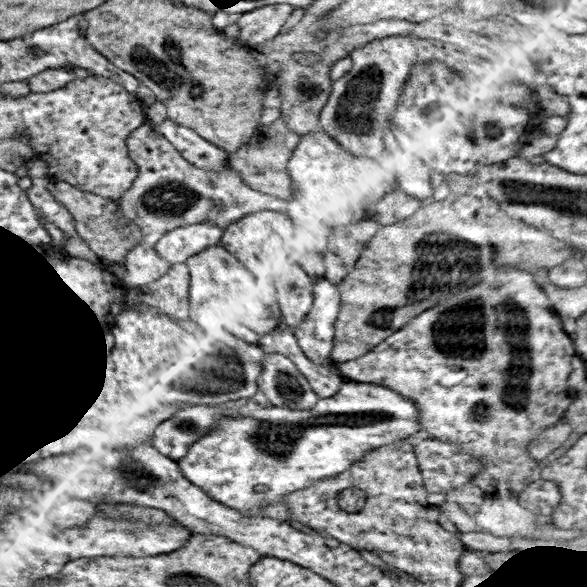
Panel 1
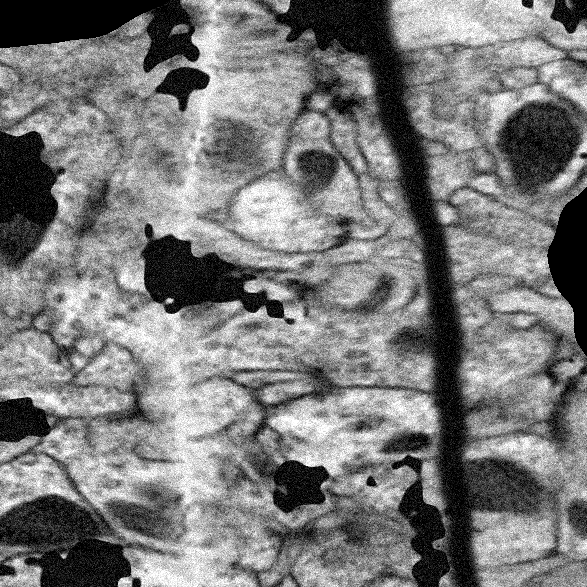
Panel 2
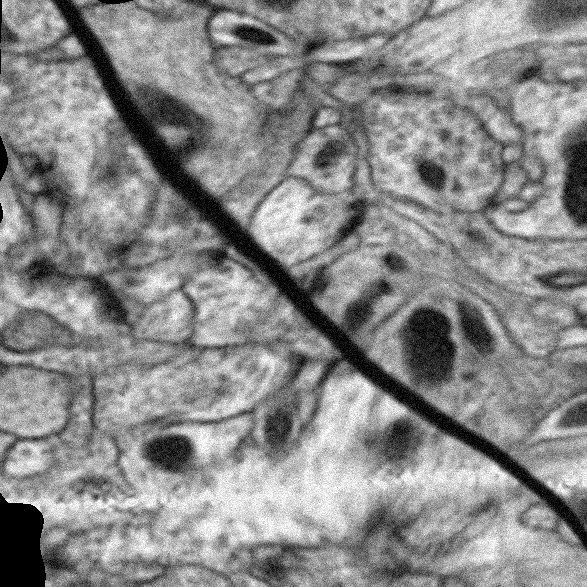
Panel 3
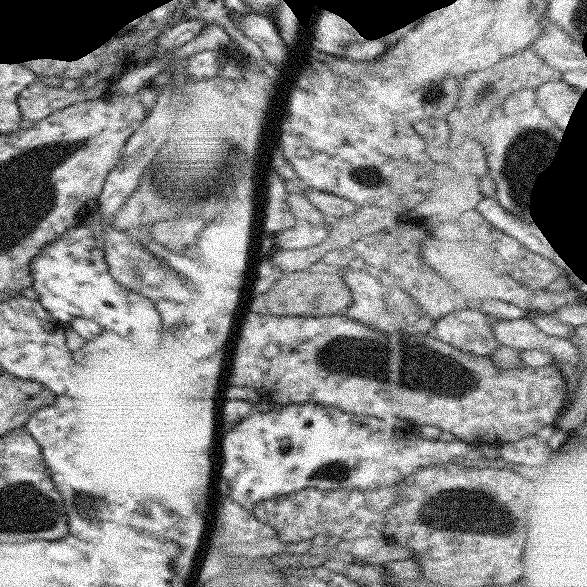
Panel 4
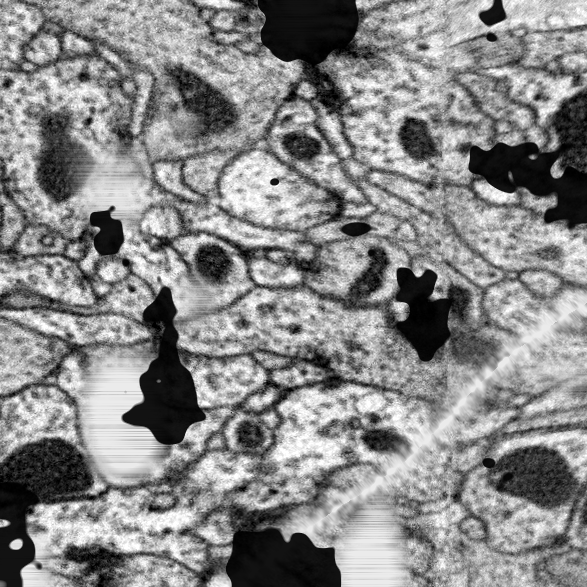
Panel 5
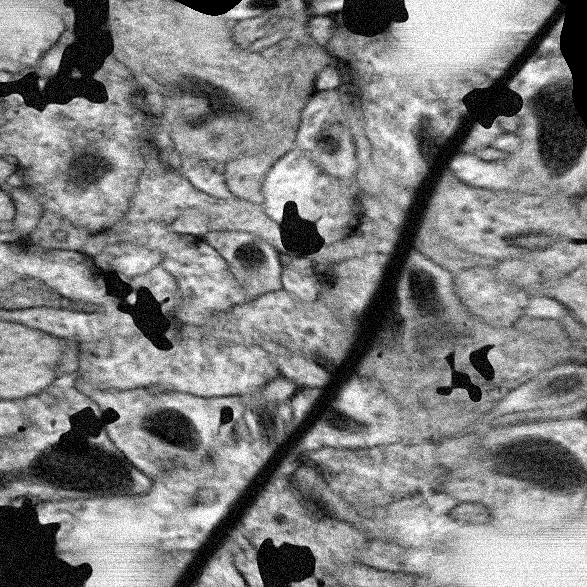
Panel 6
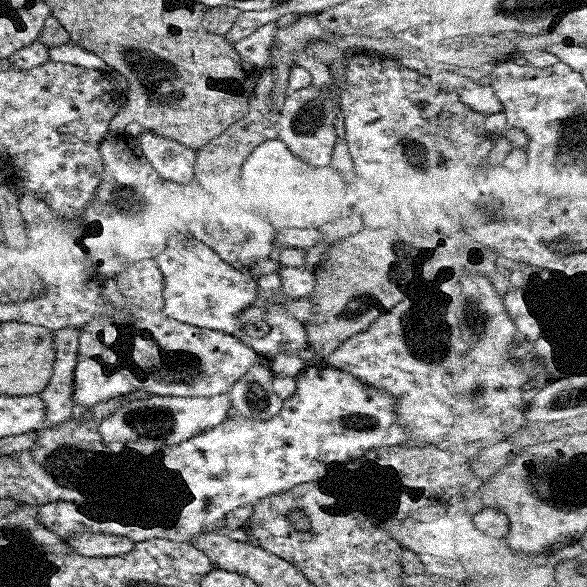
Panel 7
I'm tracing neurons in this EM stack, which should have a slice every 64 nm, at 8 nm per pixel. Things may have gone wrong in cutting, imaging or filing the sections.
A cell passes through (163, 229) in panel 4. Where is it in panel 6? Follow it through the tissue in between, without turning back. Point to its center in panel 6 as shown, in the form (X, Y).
(244, 176)

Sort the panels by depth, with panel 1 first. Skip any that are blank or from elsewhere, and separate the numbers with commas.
1, 7, 3, 6, 5, 2, 4

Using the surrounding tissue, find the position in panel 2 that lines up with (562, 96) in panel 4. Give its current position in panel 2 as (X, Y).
(569, 71)

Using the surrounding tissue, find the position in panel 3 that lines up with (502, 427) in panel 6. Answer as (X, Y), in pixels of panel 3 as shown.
(529, 460)

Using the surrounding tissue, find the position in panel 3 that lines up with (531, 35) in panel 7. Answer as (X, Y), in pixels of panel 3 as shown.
(558, 45)

